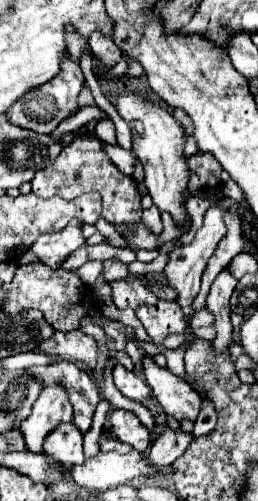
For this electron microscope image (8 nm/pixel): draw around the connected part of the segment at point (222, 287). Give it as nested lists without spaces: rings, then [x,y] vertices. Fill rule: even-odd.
[[[222,271],[216,281],[210,287],[208,299],[206,299],[206,307],[210,309],[210,313],[214,315],[214,329],[216,329],[216,337],[210,341],[214,353],[224,353],[230,345],[232,345],[232,323],[230,323],[230,297],[232,291],[236,287],[236,279],[228,273]]]

